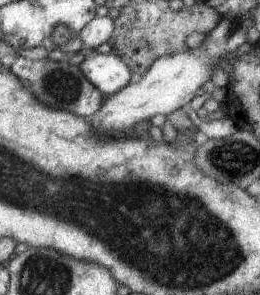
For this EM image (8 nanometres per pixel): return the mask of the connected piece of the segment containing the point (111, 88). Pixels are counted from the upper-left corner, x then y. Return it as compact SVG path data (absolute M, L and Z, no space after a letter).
M113 51L104 54L94 52L84 58L78 66L86 80L95 84L106 96L114 94L130 81L129 65Z

